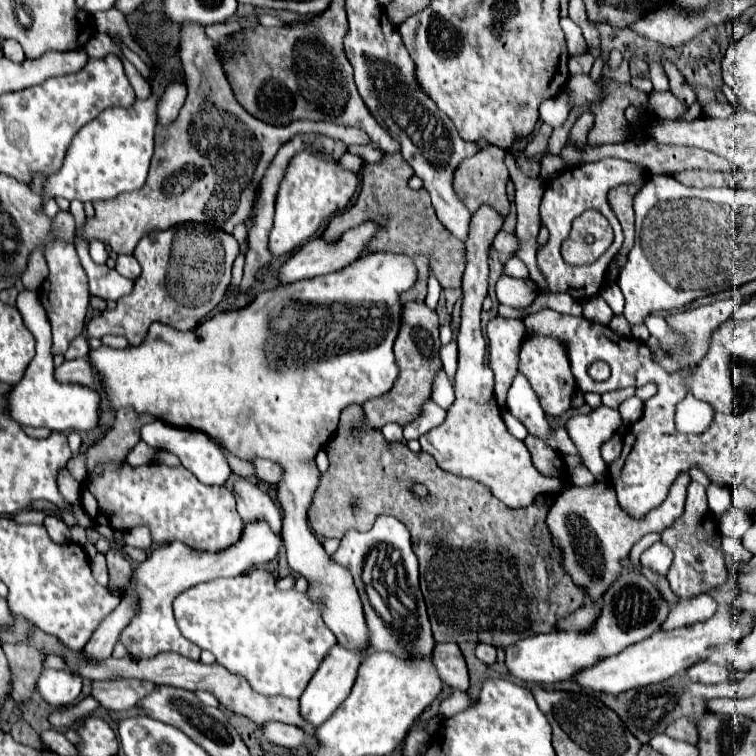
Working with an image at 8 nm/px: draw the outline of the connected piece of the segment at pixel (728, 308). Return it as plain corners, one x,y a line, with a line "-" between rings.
724,299
724,301
714,301
710,305
702,305
702,307
696,307
696,309
690,309
690,311
682,311
682,313
668,315
666,321
674,327
674,331
684,334
687,340
685,352
673,359
666,356
660,347
660,341
656,341
654,337
650,337
646,345
650,347
653,359
666,371
675,371
688,363
698,363
708,351
712,331
716,327
720,327
726,319
730,319
736,309
738,309
738,301
736,299

